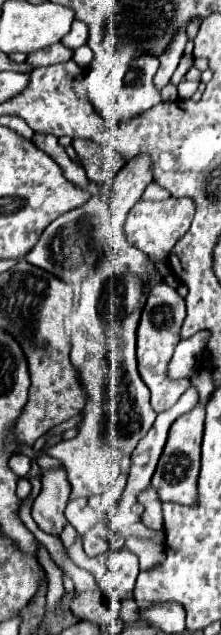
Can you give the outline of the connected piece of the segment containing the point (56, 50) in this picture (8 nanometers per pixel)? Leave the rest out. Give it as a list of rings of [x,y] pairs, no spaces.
[[[54,44],[50,48],[42,48],[38,52],[28,54],[28,64],[32,64],[34,68],[38,66],[52,66],[52,64],[60,64],[60,62],[68,62],[74,56],[74,50],[66,48],[64,44]]]

